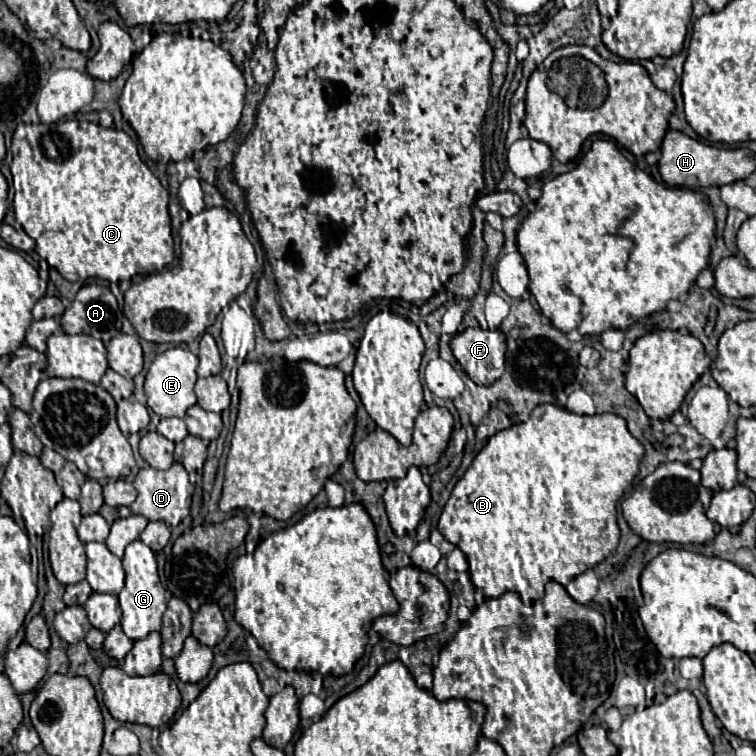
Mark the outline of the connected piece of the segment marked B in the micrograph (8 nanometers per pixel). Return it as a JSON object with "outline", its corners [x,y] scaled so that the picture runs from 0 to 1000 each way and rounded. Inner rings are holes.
{"outline":[[[714,534],[714,537],[706,540],[706,545],[704,545],[698,558],[680,561],[680,563],[675,563],[669,569],[661,569],[643,585],[643,590],[627,606],[624,616],[603,638],[603,643],[601,643],[601,648],[598,648],[587,675],[585,675],[585,683],[582,683],[582,690],[579,690],[579,701],[587,706],[587,712],[593,717],[606,722],[616,733],[619,746],[622,746],[622,765],[630,778],[640,780],[640,786],[646,791],[659,791],[667,783],[688,786],[693,820],[701,817],[701,823],[714,823],[722,815],[720,812],[720,790],[717,791],[717,788],[722,786],[722,770],[725,767],[735,767],[738,772],[749,775],[759,762],[770,759],[778,751],[786,751],[788,746],[794,746],[802,735],[807,735],[815,728],[817,712],[820,712],[820,698],[815,693],[815,667],[825,656],[825,651],[833,646],[839,630],[844,627],[844,616],[847,616],[849,606],[852,606],[852,590],[831,571],[825,553],[820,553],[815,548],[765,550],[765,548],[751,545],[749,540],[741,540],[741,537],[733,537],[733,534]]]}

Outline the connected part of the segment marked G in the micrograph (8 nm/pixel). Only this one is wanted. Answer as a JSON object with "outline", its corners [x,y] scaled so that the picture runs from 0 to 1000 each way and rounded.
{"outline":[[[177,714],[167,722],[161,749],[167,754],[167,775],[156,786],[159,804],[161,804],[161,831],[164,839],[175,847],[193,844],[198,836],[212,833],[214,816],[220,810],[220,780],[212,772],[205,730],[201,730],[188,714]]]}

